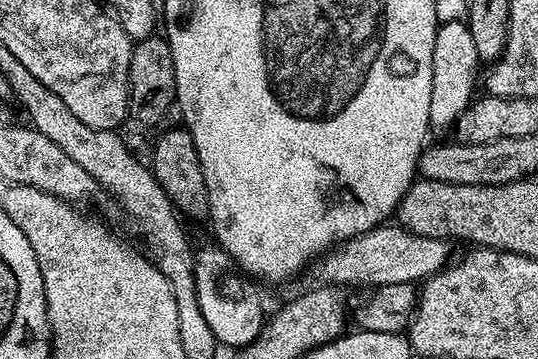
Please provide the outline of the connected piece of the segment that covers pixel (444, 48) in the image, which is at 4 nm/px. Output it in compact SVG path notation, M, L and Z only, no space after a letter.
M464 20L446 22L437 27L432 51L432 85L430 86L430 118L428 119L433 129L451 129L459 116L473 103L477 95L476 84L478 88L476 64L480 63L478 50L474 50L474 38L470 38L470 30Z

